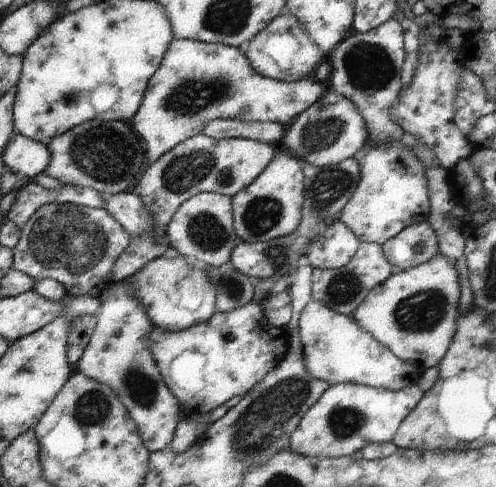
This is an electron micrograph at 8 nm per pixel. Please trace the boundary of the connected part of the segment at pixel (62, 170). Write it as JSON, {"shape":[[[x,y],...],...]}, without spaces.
{"shape":[[[87,121],[45,143],[50,161],[44,173],[66,186],[92,188],[103,195],[112,195],[138,187],[146,168],[142,139],[123,121]]]}

